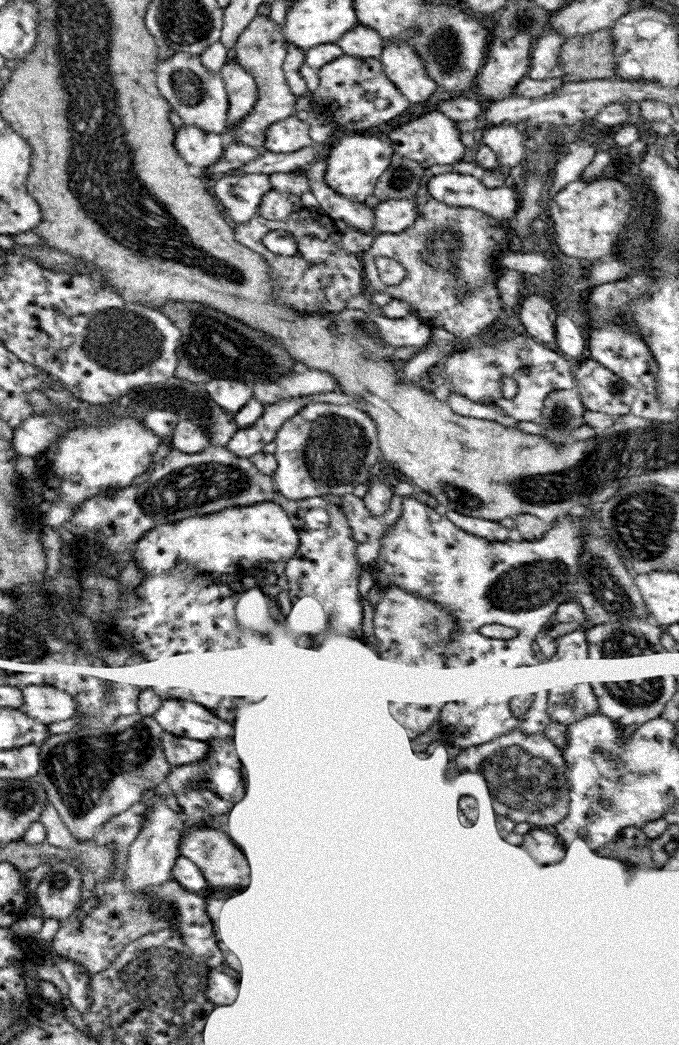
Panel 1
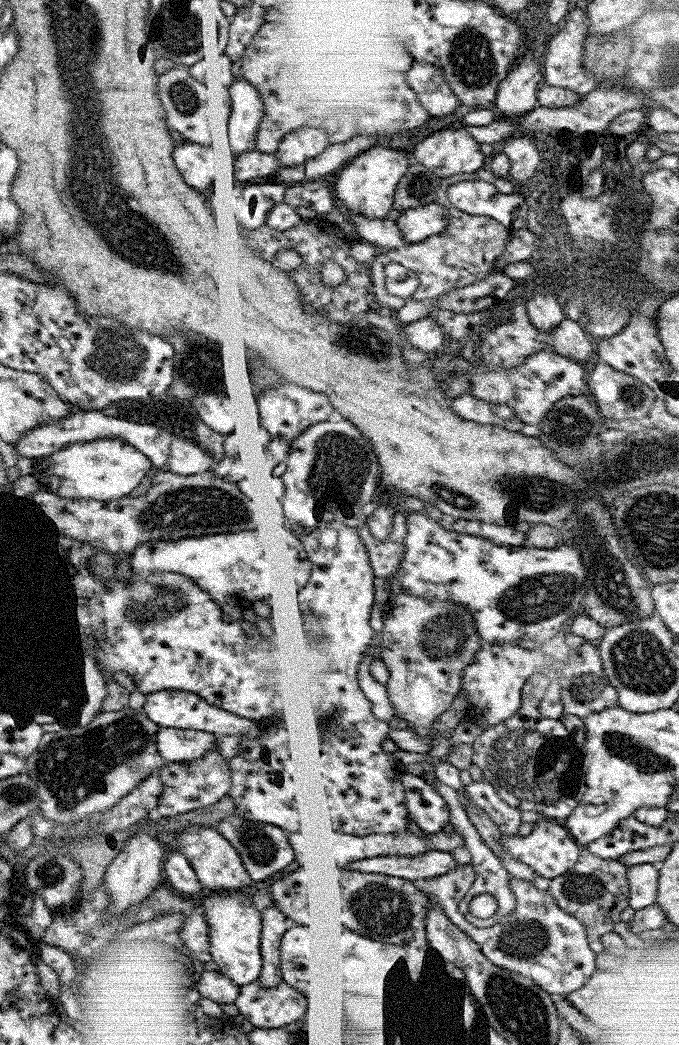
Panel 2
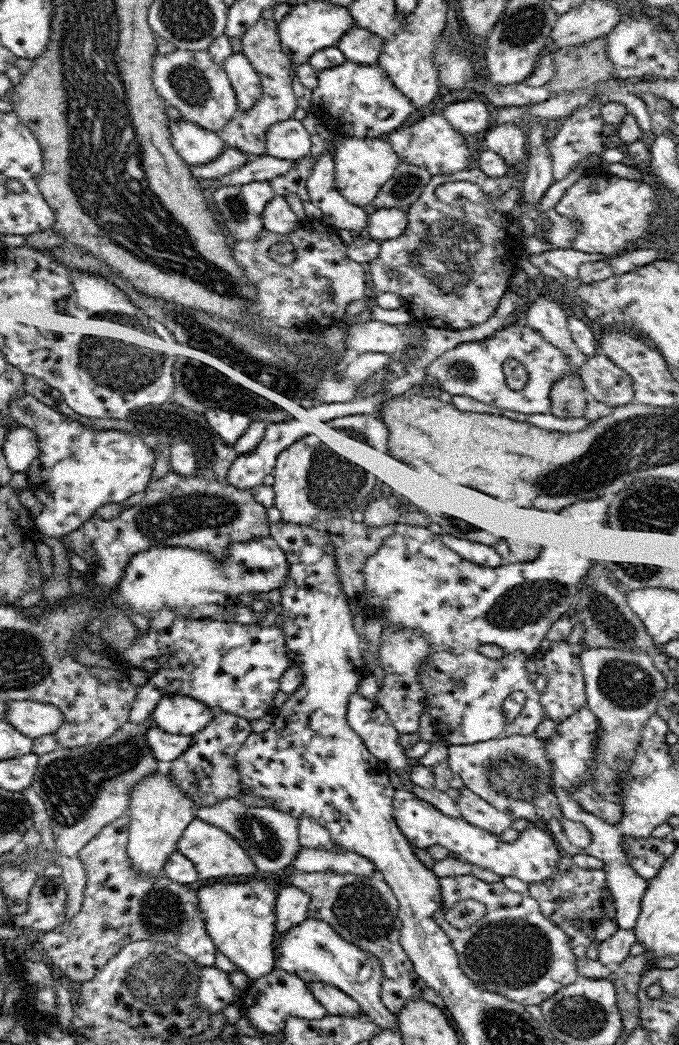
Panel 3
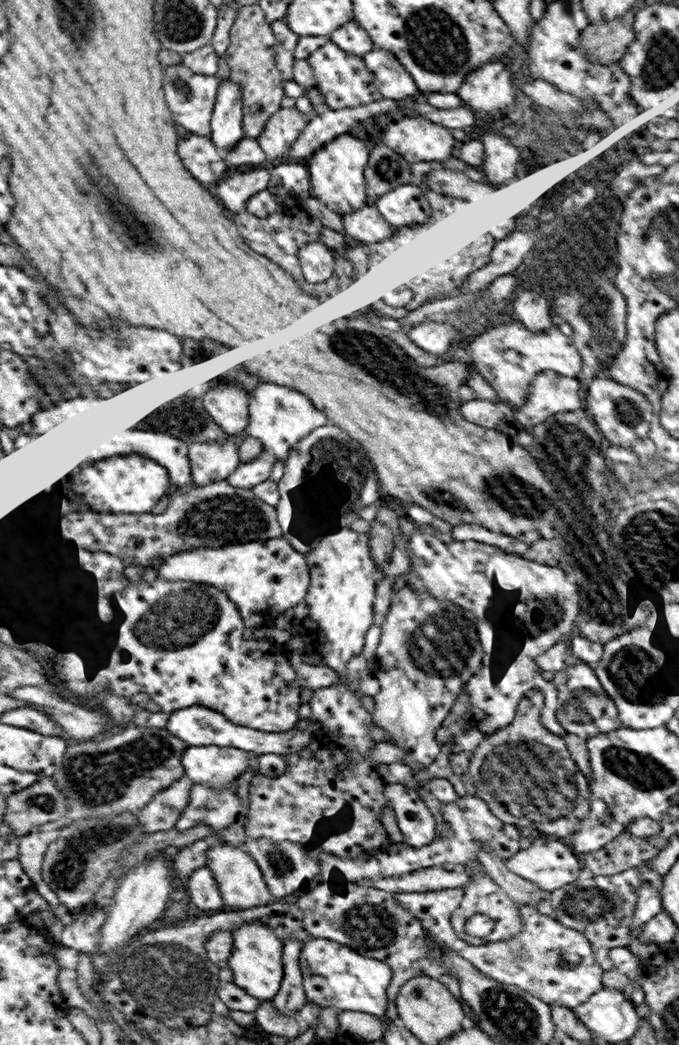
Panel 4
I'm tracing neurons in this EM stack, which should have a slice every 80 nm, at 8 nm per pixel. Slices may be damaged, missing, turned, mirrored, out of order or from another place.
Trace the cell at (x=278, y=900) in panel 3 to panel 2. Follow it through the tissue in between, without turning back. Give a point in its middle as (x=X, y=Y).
(x=273, y=924)

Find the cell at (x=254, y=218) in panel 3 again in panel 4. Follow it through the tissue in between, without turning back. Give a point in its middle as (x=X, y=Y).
(x=233, y=190)

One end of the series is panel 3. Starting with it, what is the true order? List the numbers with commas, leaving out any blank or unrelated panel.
3, 1, 2, 4

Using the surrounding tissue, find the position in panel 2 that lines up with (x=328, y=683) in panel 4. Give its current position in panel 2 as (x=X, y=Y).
(x=332, y=669)

